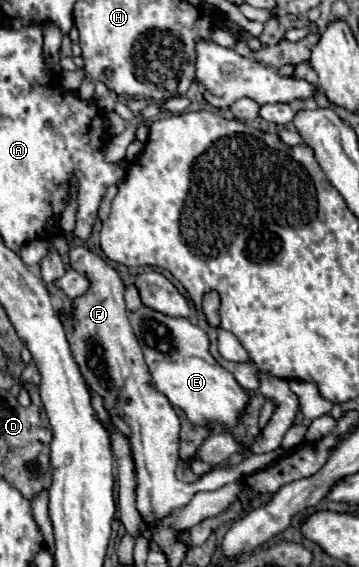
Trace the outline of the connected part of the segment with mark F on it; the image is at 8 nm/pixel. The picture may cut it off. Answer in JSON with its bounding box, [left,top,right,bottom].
[57,246,285,524]

